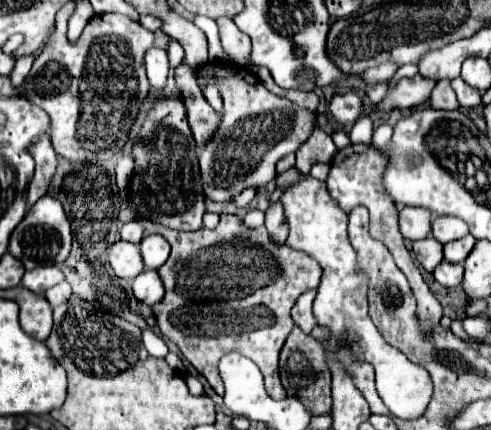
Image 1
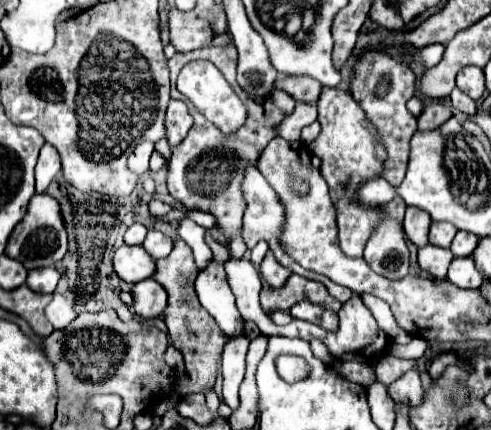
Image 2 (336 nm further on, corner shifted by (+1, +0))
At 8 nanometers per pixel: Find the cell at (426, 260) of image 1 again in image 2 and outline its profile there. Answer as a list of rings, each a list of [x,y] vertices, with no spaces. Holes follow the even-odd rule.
[[[425,245],[419,249],[419,267],[437,279],[447,277],[447,267],[451,261],[453,261],[453,253],[449,249],[441,249],[433,245]]]

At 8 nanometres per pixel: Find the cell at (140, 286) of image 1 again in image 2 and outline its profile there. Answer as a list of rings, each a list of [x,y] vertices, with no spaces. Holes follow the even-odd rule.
[[[153,277],[139,281],[131,287],[133,309],[141,319],[155,319],[167,307],[167,291]]]

